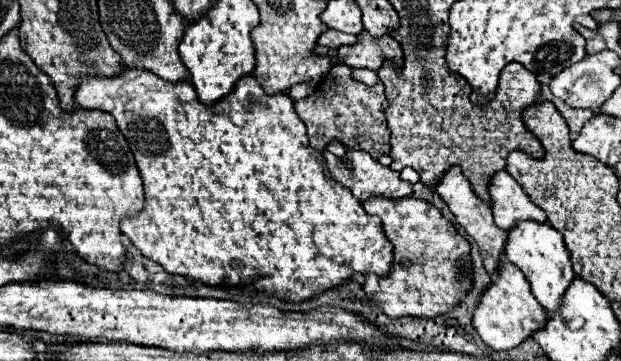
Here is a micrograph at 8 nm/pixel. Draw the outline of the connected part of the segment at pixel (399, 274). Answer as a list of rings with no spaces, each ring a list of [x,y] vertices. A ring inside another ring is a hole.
[[[374,196],[362,206],[368,214],[380,216],[384,234],[394,244],[392,272],[384,278],[366,276],[366,296],[390,318],[436,318],[458,306],[462,298],[472,290],[470,244],[456,232],[452,224],[446,222],[440,210],[412,196],[404,200]]]

